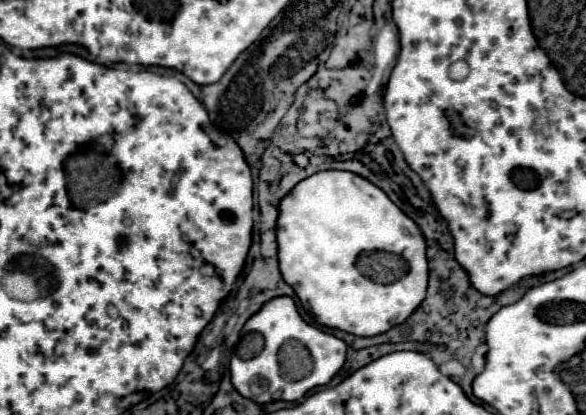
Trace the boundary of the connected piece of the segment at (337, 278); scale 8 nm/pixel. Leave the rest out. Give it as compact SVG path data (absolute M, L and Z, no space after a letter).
M322 170L316 172L304 180L300 180L280 202L278 206L278 222L276 222L276 242L278 242L278 264L284 282L296 292L300 298L300 304L306 312L310 312L318 324L328 328L340 328L344 332L356 334L356 336L376 336L386 330L390 330L396 324L402 324L414 308L424 300L426 296L426 280L428 280L428 268L426 268L426 244L422 244L422 232L418 232L418 226L372 182L366 178L346 172L346 170Z

